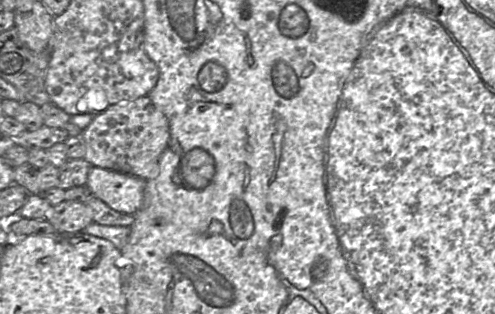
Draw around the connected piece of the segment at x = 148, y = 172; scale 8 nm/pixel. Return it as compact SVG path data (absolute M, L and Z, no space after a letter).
M146 95L110 105L82 130L81 137L86 145L83 159L92 166L126 173L146 181L159 174L159 161L168 146L170 128L165 114Z

